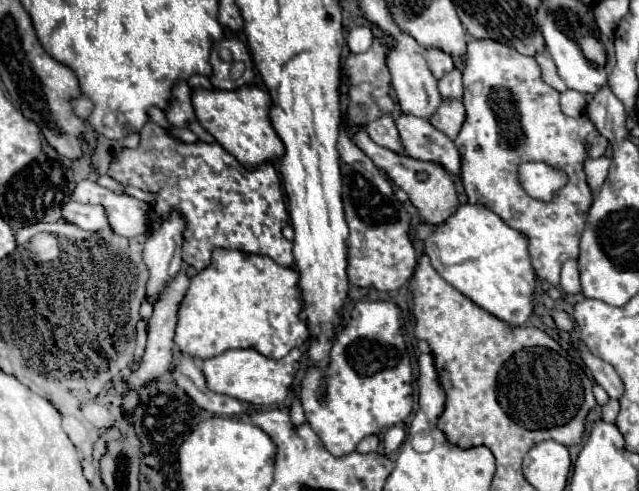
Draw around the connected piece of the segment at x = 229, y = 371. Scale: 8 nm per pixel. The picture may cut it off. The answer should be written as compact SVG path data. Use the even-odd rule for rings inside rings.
M231 349L217 357L203 361L203 375L207 379L207 385L215 393L225 393L229 397L235 397L239 401L251 403L251 405L275 405L283 403L287 395L291 393L295 373L301 365L301 351L291 349L283 359L267 359L255 349Z

